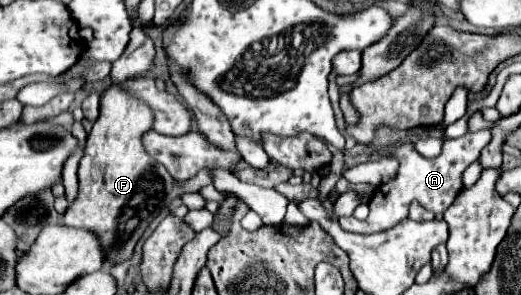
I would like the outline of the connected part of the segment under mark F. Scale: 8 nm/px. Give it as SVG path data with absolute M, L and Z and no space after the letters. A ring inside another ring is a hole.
M139 16L133 20L131 40L127 44L127 50L119 60L111 66L111 86L103 92L101 98L101 114L97 122L93 124L91 134L87 136L85 144L85 156L79 162L79 192L77 198L69 204L65 210L61 222L71 228L83 228L93 232L99 238L103 256L105 256L105 270L113 264L125 262L131 258L135 244L143 236L145 228L153 220L155 212L159 212L161 206L167 206L169 200L179 198L183 192L197 192L199 188L211 184L209 172L201 170L191 180L179 182L171 178L171 174L165 170L165 166L157 164L141 144L141 138L147 130L151 130L153 114L151 110L131 98L129 94L121 92L117 88L117 82L123 82L127 78L145 74L153 68L153 56L155 48L151 38L141 28ZM109 232L109 236L107 236Z

